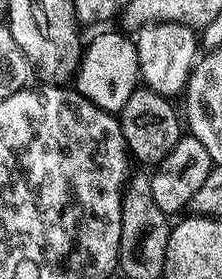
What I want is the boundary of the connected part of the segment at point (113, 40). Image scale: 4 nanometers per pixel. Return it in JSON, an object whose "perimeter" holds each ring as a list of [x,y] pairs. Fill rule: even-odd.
{"perimeter":[[[122,31],[119,32],[103,32],[91,41],[88,39],[83,57],[79,60],[79,69],[73,77],[75,91],[93,102],[93,106],[112,114],[118,114],[122,110],[125,102],[129,102],[129,94],[133,94],[141,84],[134,39]]]}

